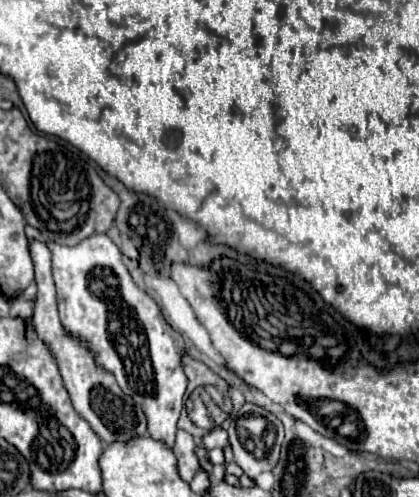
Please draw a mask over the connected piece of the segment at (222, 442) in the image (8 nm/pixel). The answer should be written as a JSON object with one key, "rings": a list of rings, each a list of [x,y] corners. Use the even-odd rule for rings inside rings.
{"rings":[[[222,428],[210,430],[210,432],[206,434],[206,438],[202,438],[200,442],[202,442],[208,450],[212,450],[212,448],[228,448],[228,446],[230,446],[230,444],[228,444],[228,432],[222,430]]]}

